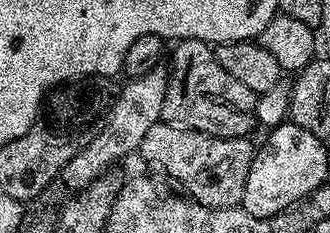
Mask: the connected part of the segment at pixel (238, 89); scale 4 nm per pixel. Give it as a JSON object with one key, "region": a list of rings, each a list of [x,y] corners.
{"region":[[[179,40],[173,48],[174,53],[168,56],[170,81],[162,107],[162,120],[213,136],[249,137],[250,131],[256,127],[259,93],[248,90],[244,82],[236,82],[236,78],[232,78],[232,74],[228,74],[214,57],[214,48],[203,40]]]}

